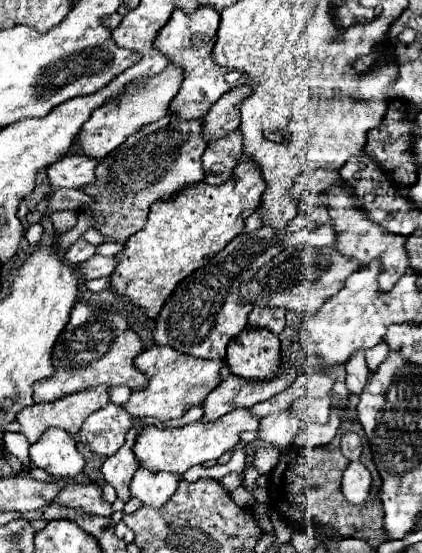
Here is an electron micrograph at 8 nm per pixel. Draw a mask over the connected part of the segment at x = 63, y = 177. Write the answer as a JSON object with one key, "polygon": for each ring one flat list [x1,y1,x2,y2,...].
{"polygon":[[66,155,48,167,48,179,54,189,84,189,96,181,96,165,100,159,86,155]]}

